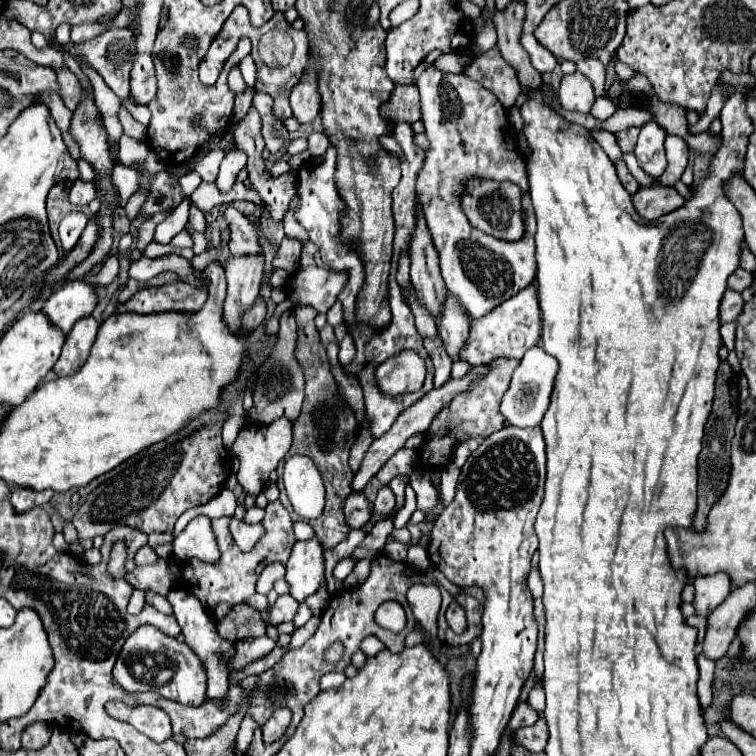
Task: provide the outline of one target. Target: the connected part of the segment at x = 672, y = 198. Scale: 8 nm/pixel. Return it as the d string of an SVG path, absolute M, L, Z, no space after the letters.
M663 185L641 187L633 195L635 211L639 213L639 217L647 221L657 221L661 215L679 209L683 203L685 199L673 187L663 187Z

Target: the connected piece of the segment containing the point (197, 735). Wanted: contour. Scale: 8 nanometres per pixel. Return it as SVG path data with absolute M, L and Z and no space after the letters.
M239 685L229 687L229 699L227 701L213 701L207 699L201 707L185 707L181 703L163 699L161 695L155 695L155 705L163 709L173 723L173 731L185 735L187 739L205 739L209 733L215 733L237 709L241 703L243 689Z

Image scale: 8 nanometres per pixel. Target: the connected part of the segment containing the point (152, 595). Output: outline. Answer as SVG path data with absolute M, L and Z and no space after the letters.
M147 591L147 593L145 593L145 599L147 599L147 605L155 607L157 611L161 611L161 613L165 613L165 615L173 615L173 609L171 609L169 601L167 601L163 595L157 595L155 591Z

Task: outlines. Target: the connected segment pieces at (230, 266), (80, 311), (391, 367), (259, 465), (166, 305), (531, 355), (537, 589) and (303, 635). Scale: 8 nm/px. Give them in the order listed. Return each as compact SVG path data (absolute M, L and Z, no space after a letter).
M231 257L225 265L227 297L223 305L225 325L233 333L241 333L241 317L259 295L265 257Z
M67 281L49 301L45 301L43 313L57 329L63 333L69 333L73 323L85 315L91 315L91 311L97 305L97 295L85 281Z
M403 349L377 367L377 383L381 385L381 391L389 395L401 395L413 389L421 389L425 375L425 361L413 349Z
M285 417L273 421L271 425L263 425L263 427L255 427L255 425L249 425L245 429L239 431L231 451L233 451L233 457L239 461L239 471L237 471L237 481L239 485L245 489L245 493L249 495L259 495L269 479L269 473L277 467L277 463L287 455L289 447L291 447L291 441L293 441L293 431L291 431L293 423Z
M183 281L161 287L147 287L137 291L127 303L119 305L115 313L133 311L139 315L179 311L179 313L197 313L207 301L207 289L191 287Z
M539 345L529 349L523 355L519 367L515 369L507 393L503 395L503 403L501 403L503 417L511 425L517 425L517 427L533 427L533 421L535 421L535 427L541 425L543 415L549 409L549 397L553 391L555 375L557 375L557 361L553 357L549 357Z
M537 555L533 559L533 567L531 567L531 573L529 573L529 589L531 589L533 597L541 597L543 595L543 581L541 581L541 573L539 573Z
M311 617L303 627L299 627L295 633L293 633L293 637L291 637L291 645L289 645L289 649L297 649L297 647L301 647L315 631L317 631L317 627L319 627L319 617Z

